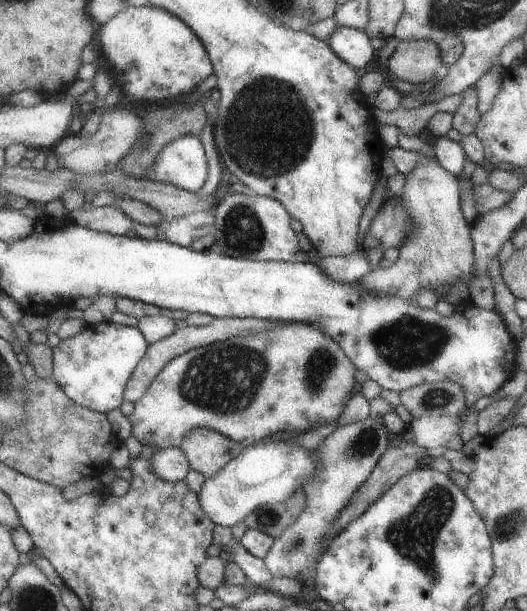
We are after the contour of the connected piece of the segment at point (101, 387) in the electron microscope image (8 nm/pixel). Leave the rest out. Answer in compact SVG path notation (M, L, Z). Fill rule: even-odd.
M113 321L88 324L83 334L61 340L55 347L53 375L76 403L110 413L122 407L128 384L150 349L151 344L139 327Z

